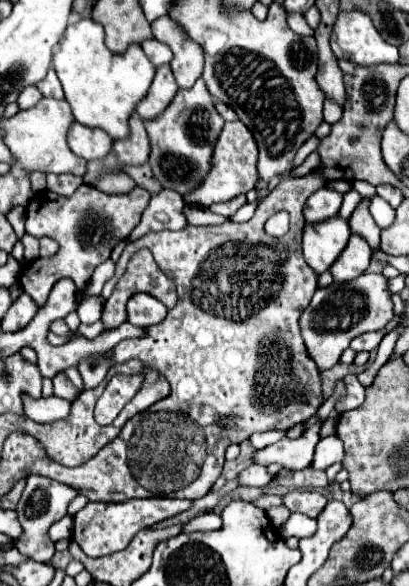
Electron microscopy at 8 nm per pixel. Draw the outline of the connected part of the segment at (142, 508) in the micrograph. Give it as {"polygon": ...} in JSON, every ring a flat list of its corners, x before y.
{"polygon":[[162,497,130,499,130,501,122,501,122,503,88,501,86,507,74,515,74,541,90,557,110,555,114,551,124,549,126,543,130,543,132,535,136,535,140,529,152,527,154,523,158,523,162,519,178,515,178,513,190,509,190,505,192,505,192,501,186,501,186,499,162,499]]}

